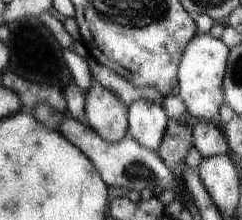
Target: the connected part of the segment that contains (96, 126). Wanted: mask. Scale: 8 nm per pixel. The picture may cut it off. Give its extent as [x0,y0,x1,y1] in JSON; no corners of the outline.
[85,83,128,144]

